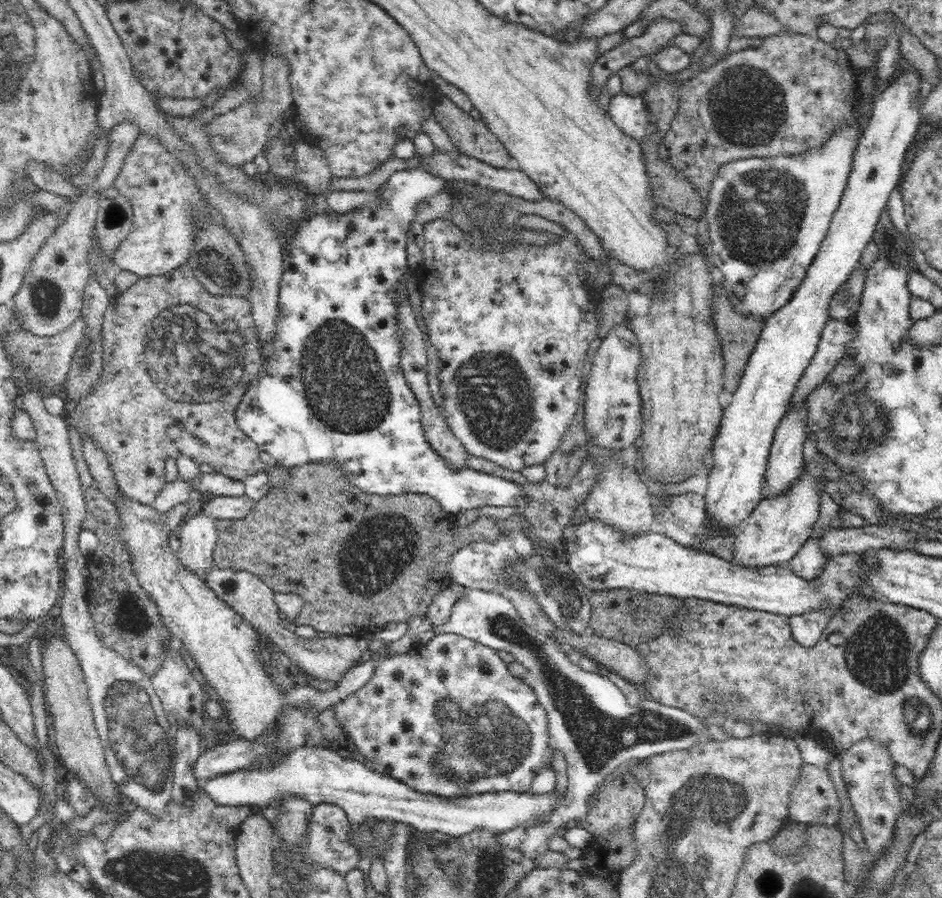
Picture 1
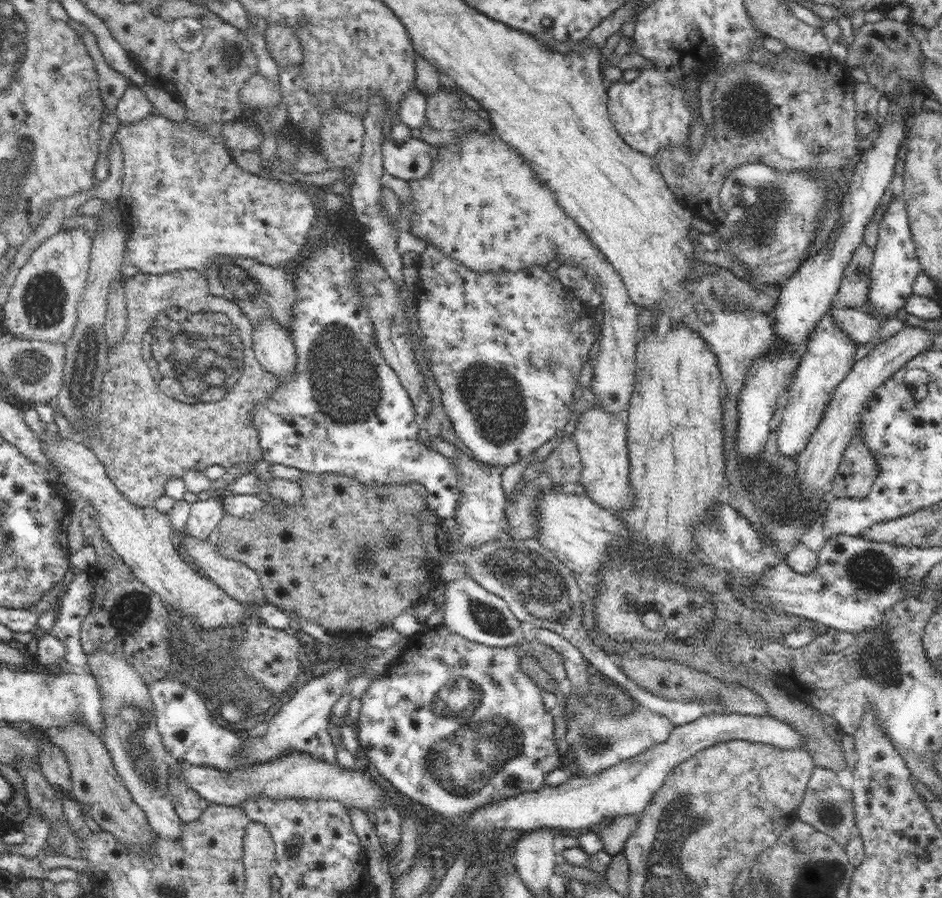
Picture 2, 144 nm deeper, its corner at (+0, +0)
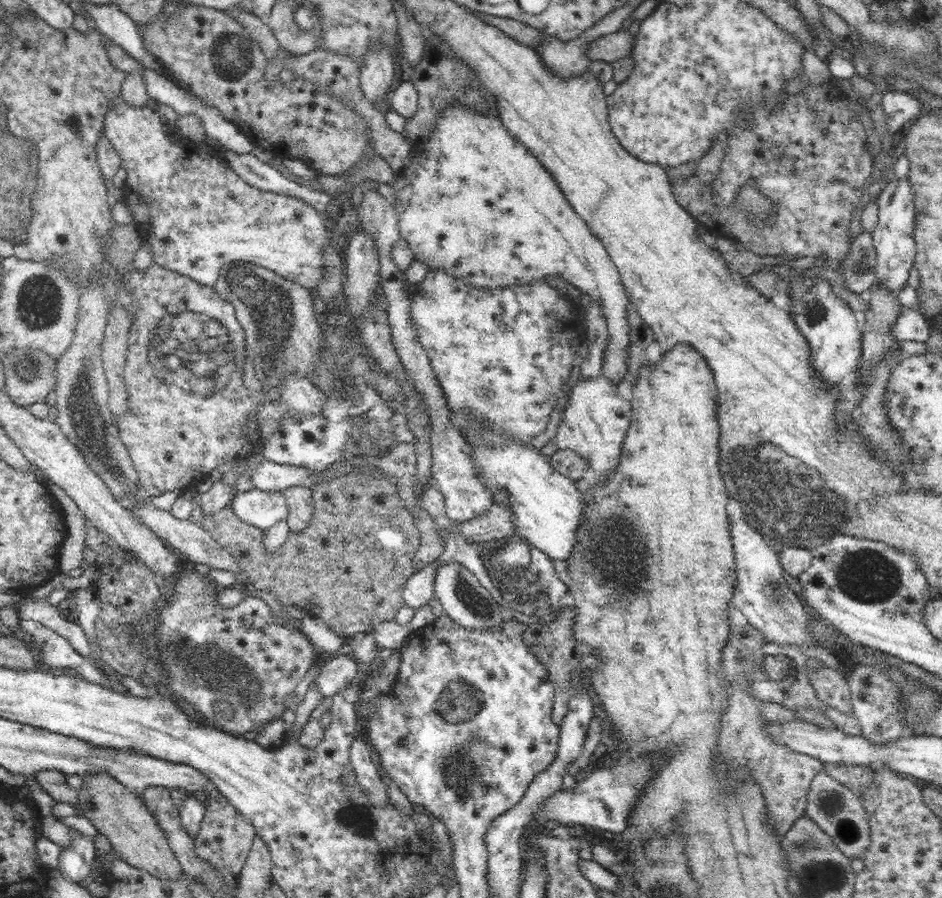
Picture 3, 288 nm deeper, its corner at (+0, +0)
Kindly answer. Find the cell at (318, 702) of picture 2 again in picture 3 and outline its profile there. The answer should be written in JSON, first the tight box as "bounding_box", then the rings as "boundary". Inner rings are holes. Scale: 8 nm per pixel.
{"bounding_box":[316,654,358,698],"boundary":[[[342,654],[334,660],[326,660],[322,664],[322,674],[316,680],[316,684],[320,686],[320,692],[324,694],[324,698],[334,698],[336,692],[344,692],[348,688],[348,684],[356,684],[358,682],[358,662],[354,656]]]}

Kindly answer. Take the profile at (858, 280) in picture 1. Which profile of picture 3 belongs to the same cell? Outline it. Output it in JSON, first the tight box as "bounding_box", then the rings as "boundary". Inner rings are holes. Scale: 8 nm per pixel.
{"bounding_box":[844,230,878,294],"boundary":[[[864,230],[856,238],[852,238],[850,256],[844,260],[844,284],[848,286],[848,290],[856,294],[870,290],[874,282],[878,282],[876,264],[878,264],[878,254],[874,238],[868,230]]]}

